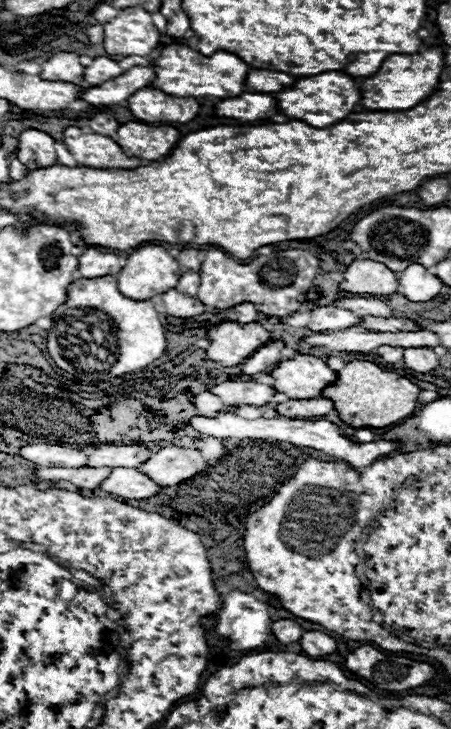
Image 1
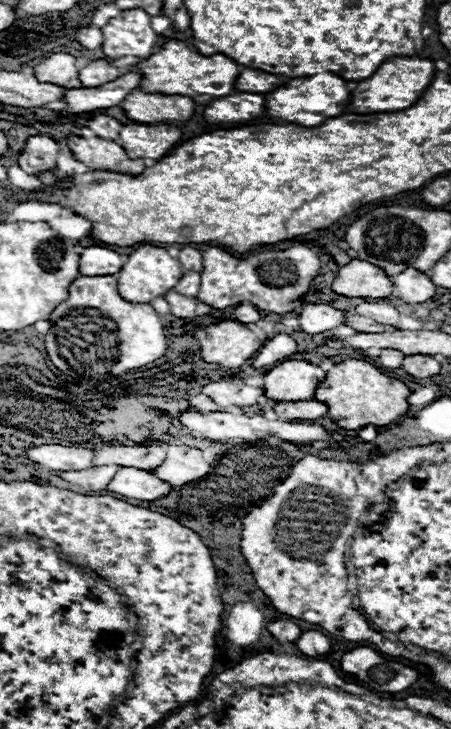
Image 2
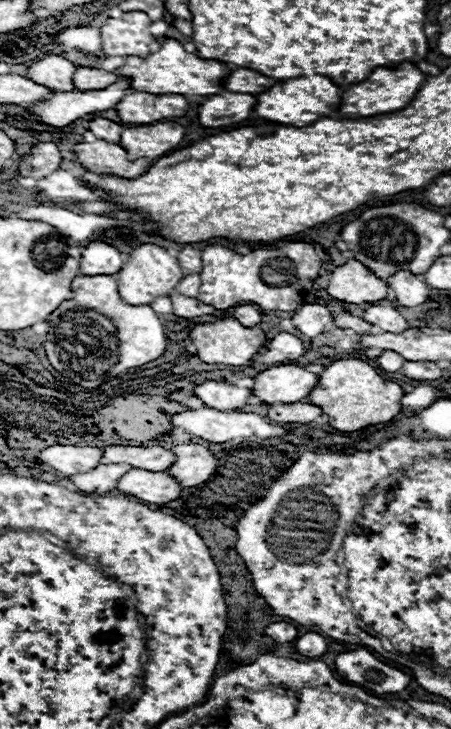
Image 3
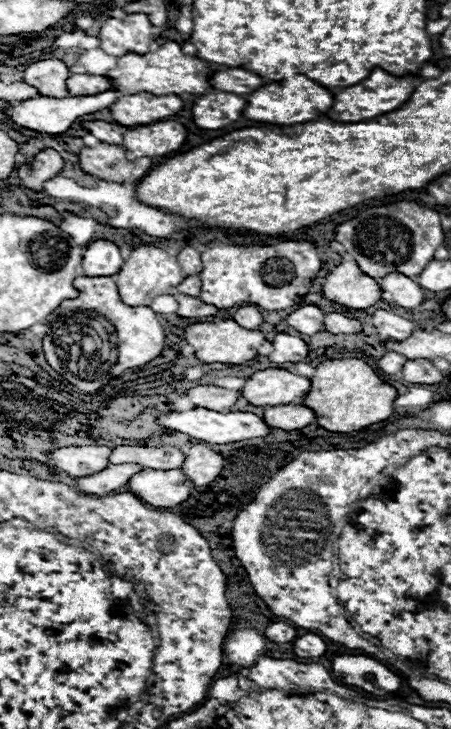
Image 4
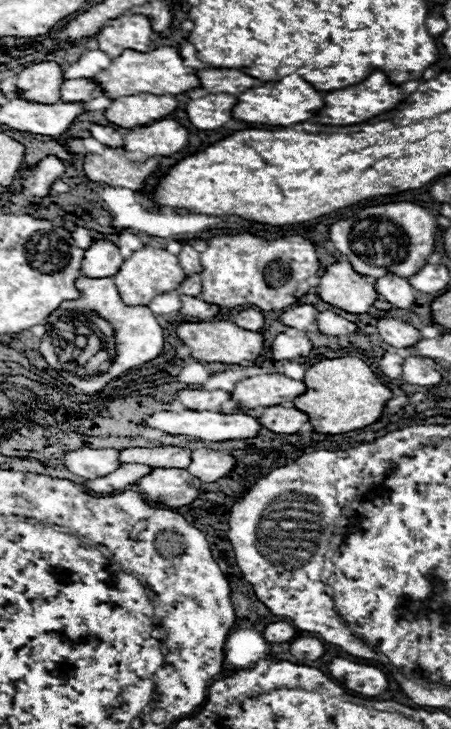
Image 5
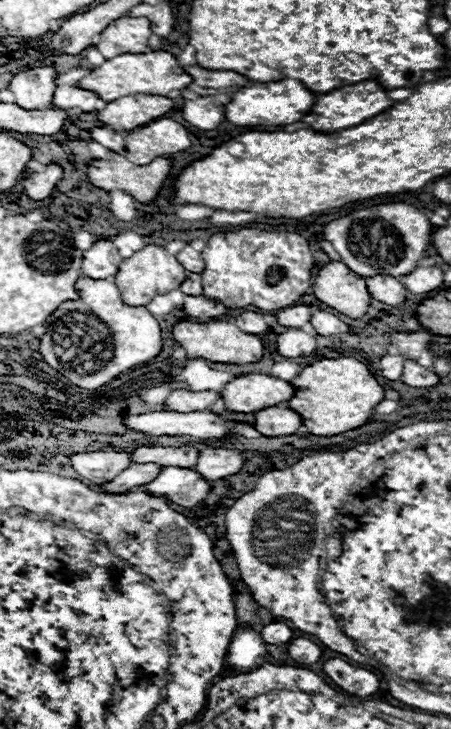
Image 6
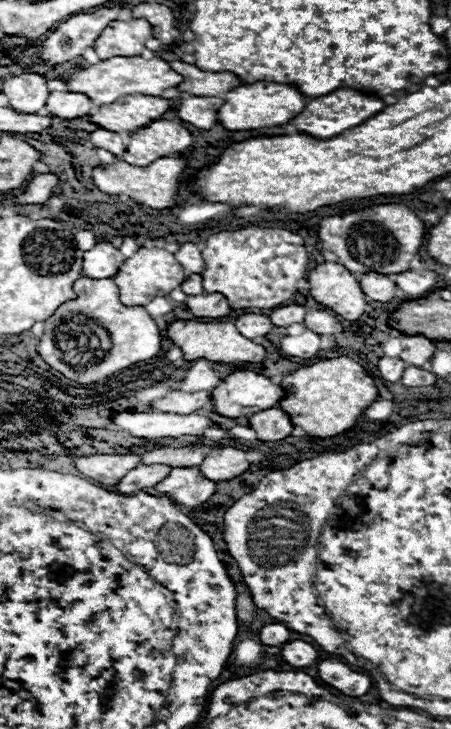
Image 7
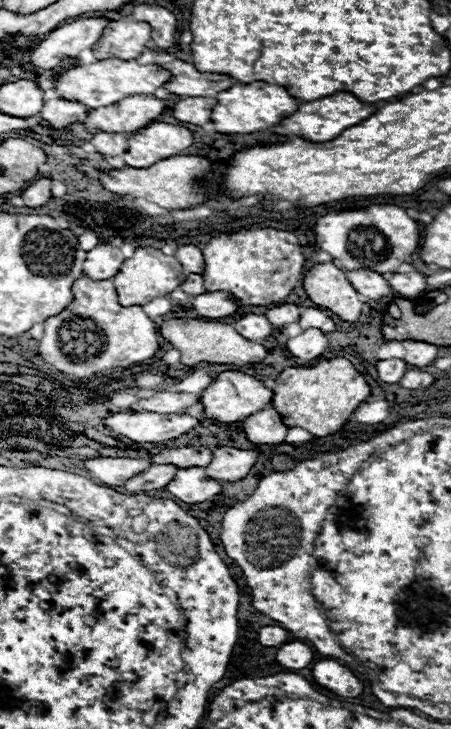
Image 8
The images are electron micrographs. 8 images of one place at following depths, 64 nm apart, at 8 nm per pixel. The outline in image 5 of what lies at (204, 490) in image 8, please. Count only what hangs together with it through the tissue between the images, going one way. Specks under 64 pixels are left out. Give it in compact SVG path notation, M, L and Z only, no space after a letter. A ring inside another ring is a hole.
M156 468L152 474L144 476L138 486L144 498L164 506L188 506L202 490L202 482L180 468Z

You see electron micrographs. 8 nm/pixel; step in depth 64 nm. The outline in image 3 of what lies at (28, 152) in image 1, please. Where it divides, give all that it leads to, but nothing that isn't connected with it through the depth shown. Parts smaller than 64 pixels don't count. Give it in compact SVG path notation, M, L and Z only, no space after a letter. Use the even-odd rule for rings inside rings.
M44 142L44 144L36 144L32 152L24 156L24 160L18 166L18 172L26 178L42 180L50 176L54 170L58 170L60 166L62 166L60 150L52 142Z

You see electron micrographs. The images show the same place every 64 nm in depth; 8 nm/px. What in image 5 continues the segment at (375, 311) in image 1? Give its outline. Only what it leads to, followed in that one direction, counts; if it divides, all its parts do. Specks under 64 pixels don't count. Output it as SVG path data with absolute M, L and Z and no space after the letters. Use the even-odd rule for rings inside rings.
M392 318L378 320L378 332L380 332L382 340L394 348L414 346L418 342L418 338L422 338L422 334L416 328L412 328L410 324L404 324L400 320L392 320Z

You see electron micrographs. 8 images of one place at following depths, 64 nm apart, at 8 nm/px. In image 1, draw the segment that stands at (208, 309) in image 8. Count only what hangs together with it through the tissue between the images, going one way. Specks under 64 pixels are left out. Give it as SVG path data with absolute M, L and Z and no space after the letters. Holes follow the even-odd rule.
M168 290L160 298L166 304L166 314L174 318L192 318L206 312L206 306L198 298L188 298L178 290Z

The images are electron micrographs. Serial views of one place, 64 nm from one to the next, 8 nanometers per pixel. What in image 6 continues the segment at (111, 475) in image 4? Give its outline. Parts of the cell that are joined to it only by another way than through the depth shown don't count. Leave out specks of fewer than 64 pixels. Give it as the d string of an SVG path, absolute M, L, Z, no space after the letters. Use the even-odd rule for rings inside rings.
M132 463L132 466L124 472L120 472L120 476L116 476L112 482L108 484L102 484L102 488L106 492L130 492L132 488L138 488L138 486L144 486L146 482L152 482L158 474L160 474L162 466L154 463L138 464Z

